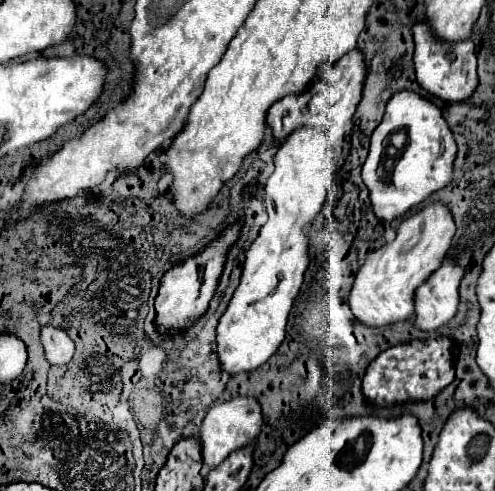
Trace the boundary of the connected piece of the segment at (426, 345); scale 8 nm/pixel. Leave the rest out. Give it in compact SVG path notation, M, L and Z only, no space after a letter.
M448 336L428 338L428 340L410 340L384 350L366 370L362 390L368 400L384 406L394 404L406 398L430 398L436 396L454 380L454 352L458 344Z

